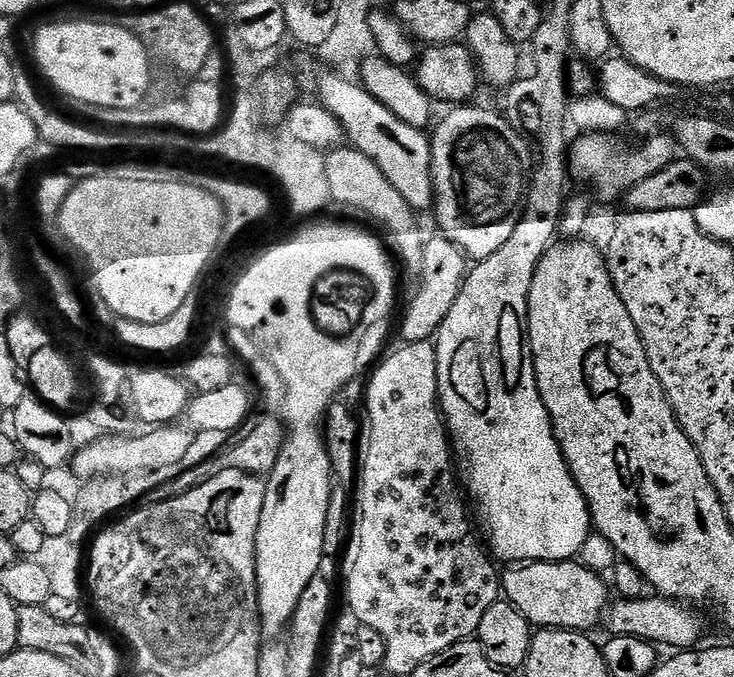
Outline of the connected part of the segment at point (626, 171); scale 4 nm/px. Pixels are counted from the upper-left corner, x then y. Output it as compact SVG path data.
M590 132L577 135L568 149L568 170L573 181L593 184L600 200L616 200L627 197L628 191L638 182L646 182L658 170L666 170L678 159L678 145L671 135L652 136L641 148L623 144L615 134Z

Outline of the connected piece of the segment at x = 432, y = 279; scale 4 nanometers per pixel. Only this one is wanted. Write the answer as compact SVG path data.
M436 234L436 237L434 237L433 240L431 237L430 244L431 247L429 247L424 253L424 266L422 269L422 277L424 276L424 281L421 282L420 289L418 289L416 292L416 297L414 297L413 300L409 302L408 309L406 309L404 312L404 321L402 321L401 324L399 321L398 324L398 332L400 328L401 336L399 339L405 344L413 344L414 342L422 342L423 340L432 340L433 337L435 337L436 333L439 332L440 327L442 326L442 322L446 322L446 314L450 314L450 306L454 306L454 302L458 298L458 294L460 293L460 291L462 290L462 286L464 285L464 277L470 268L469 261L466 259L464 251L461 250L460 247L458 247L454 242L450 242L446 237L444 237L443 234Z

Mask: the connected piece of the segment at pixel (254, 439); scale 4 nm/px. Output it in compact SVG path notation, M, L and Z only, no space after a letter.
M275 415L272 416L264 416L260 421L257 422L256 425L253 426L252 429L249 430L248 436L244 436L240 441L237 442L236 445L233 446L232 449L229 447L227 450L221 451L219 454L210 457L210 459L199 462L198 465L190 465L185 467L183 470L177 471L175 474L177 476L172 476L169 480L164 480L161 482L157 488L152 488L148 493L145 491L143 493L144 498L142 498L144 504L157 504L158 502L166 502L167 500L173 500L174 498L178 498L182 494L186 494L190 490L194 490L198 486L203 486L206 482L210 482L210 478L218 478L218 474L222 474L226 470L238 470L249 472L249 474L258 476L258 477L267 477L269 472L274 470L274 466L278 463L278 454L282 450L282 446L284 445L286 439L286 429L281 423L279 419Z

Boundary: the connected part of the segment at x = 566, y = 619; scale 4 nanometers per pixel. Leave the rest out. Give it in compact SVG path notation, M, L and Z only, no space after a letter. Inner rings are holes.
M539 561L509 567L502 576L502 592L506 599L537 629L565 628L571 632L587 633L605 619L610 607L609 585L605 577L591 572L579 562Z

